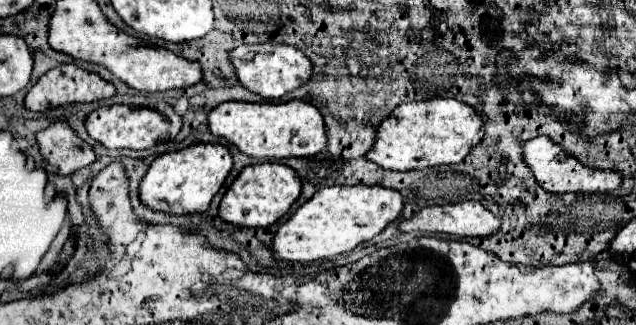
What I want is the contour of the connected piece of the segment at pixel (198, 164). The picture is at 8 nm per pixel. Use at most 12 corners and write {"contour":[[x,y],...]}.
{"contour":[[198,143],[154,159],[140,203],[204,213],[232,155]]}

